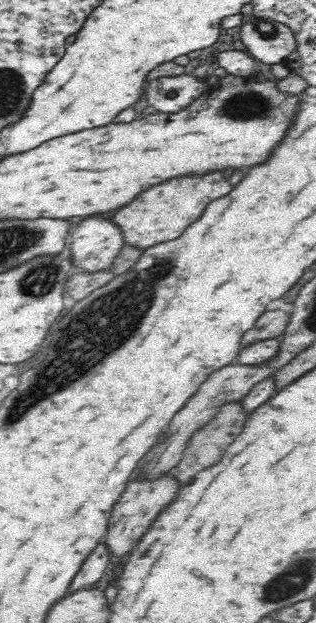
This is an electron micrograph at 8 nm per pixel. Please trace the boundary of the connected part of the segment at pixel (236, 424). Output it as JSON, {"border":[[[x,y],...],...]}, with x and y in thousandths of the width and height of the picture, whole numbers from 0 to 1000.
{"border":[[[756,645],[718,648],[696,657],[680,671],[611,697],[585,722],[579,738],[560,745],[560,751],[547,751],[538,758],[538,762],[557,770],[566,783],[598,780],[604,774],[617,774],[617,764],[630,758],[642,758],[649,750],[674,748],[696,740],[696,735],[737,711],[744,701],[766,693],[782,673],[785,666],[769,660],[769,653],[763,653]]]}

